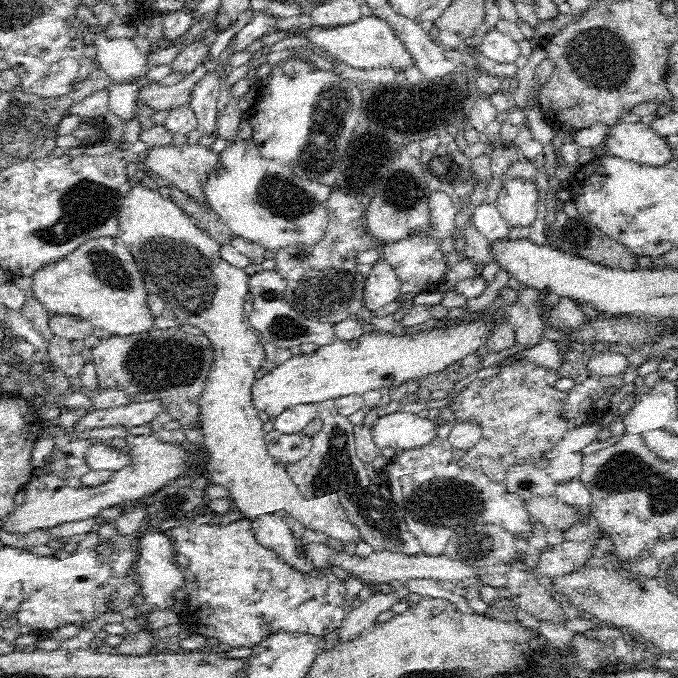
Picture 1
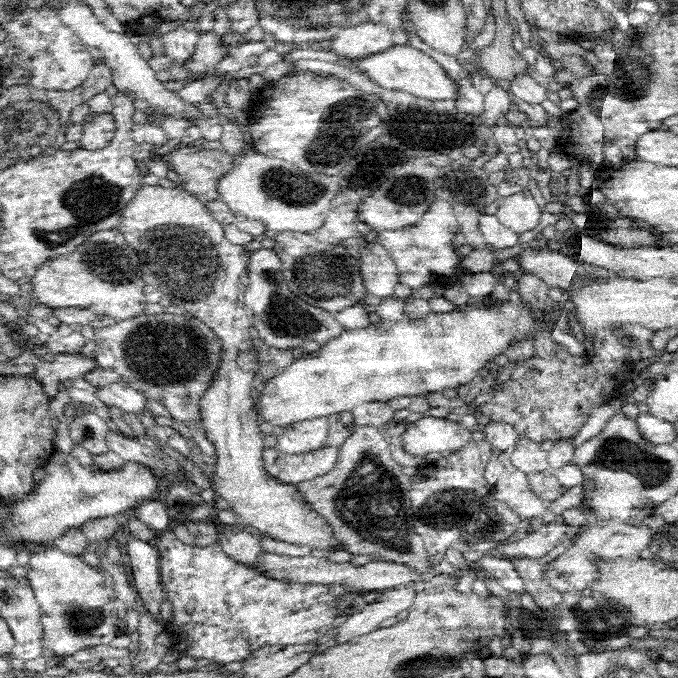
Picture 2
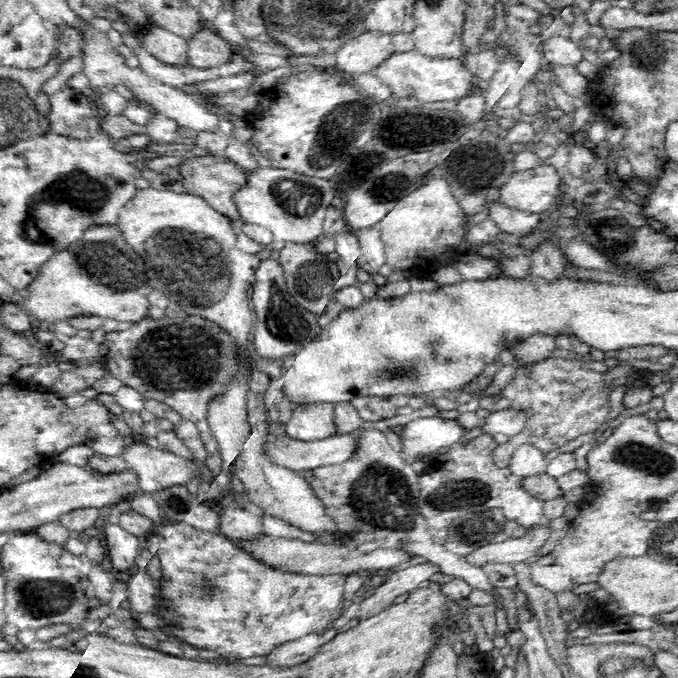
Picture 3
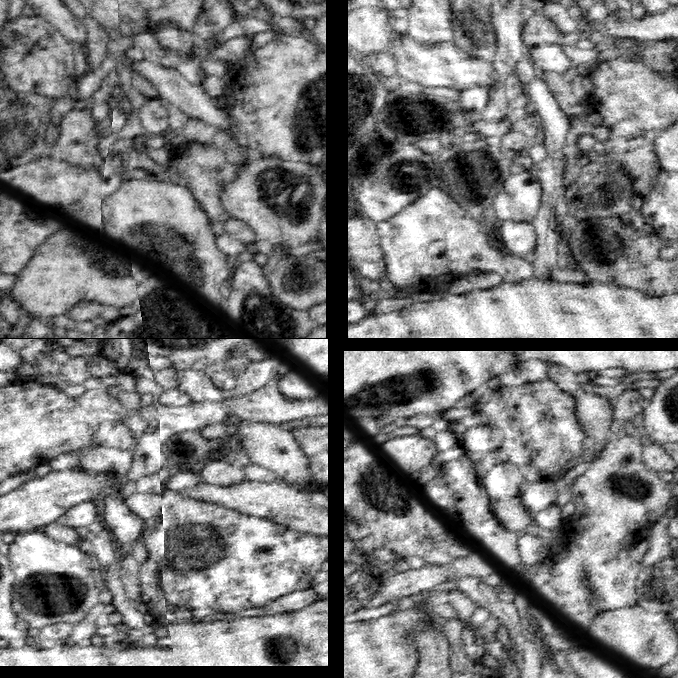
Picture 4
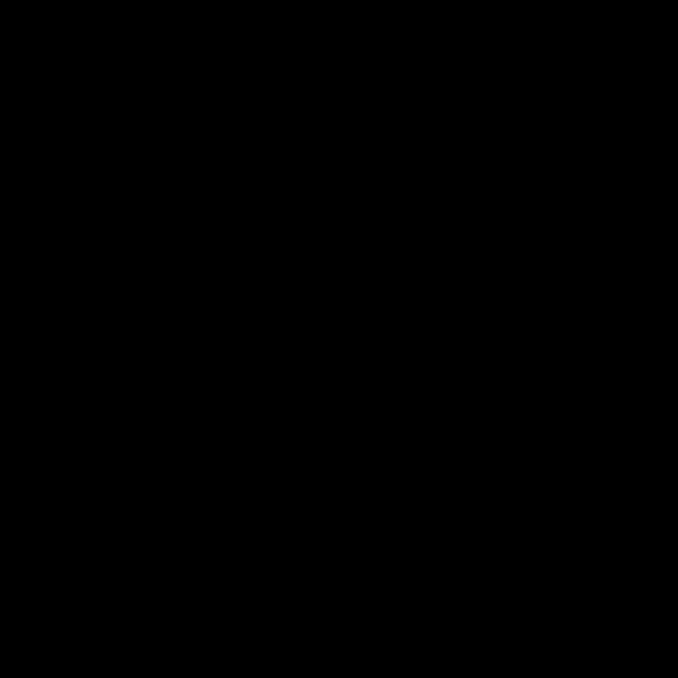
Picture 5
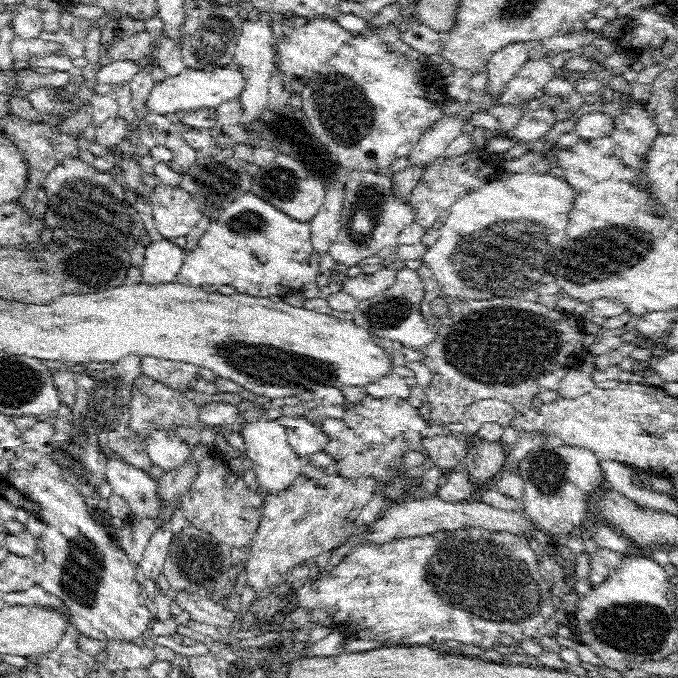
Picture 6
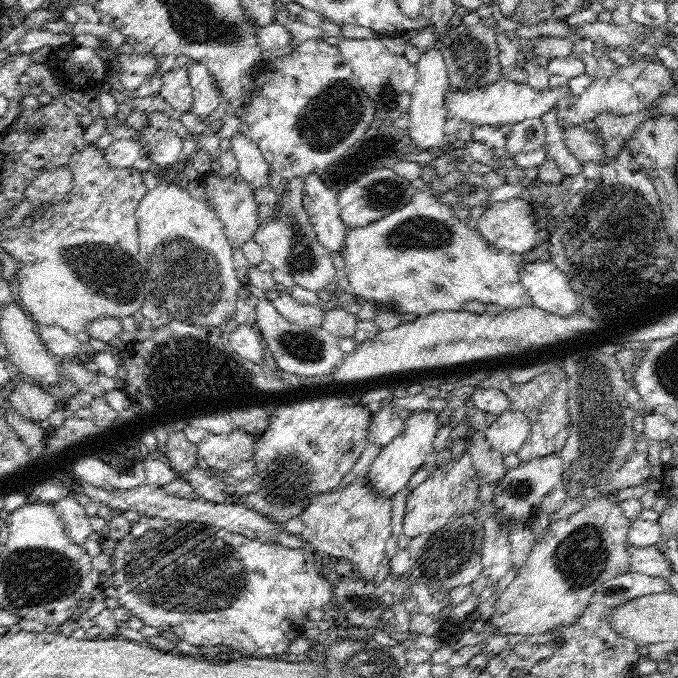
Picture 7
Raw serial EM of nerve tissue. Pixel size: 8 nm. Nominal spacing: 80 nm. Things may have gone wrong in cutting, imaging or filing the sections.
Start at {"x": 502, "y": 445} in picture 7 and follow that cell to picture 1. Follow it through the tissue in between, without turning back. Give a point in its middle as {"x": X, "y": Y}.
{"x": 524, "y": 480}

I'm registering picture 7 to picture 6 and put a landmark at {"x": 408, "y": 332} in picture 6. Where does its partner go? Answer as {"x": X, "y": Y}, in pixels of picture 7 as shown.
{"x": 286, "y": 371}

